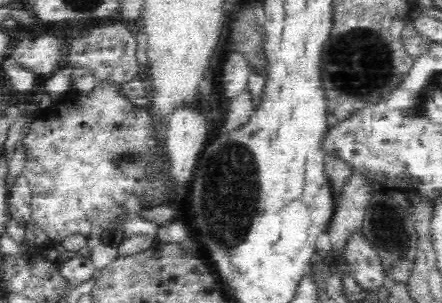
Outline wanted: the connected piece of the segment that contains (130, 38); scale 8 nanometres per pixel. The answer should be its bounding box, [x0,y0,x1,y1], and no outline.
[64,22,139,85]

